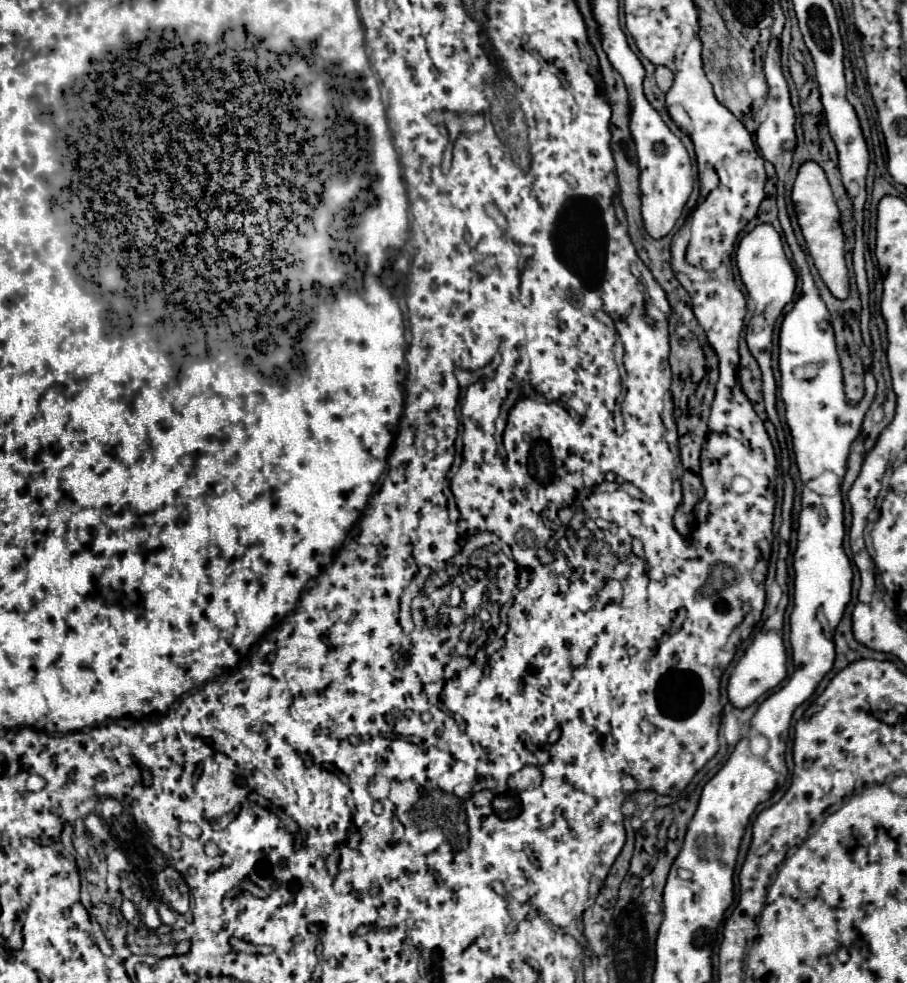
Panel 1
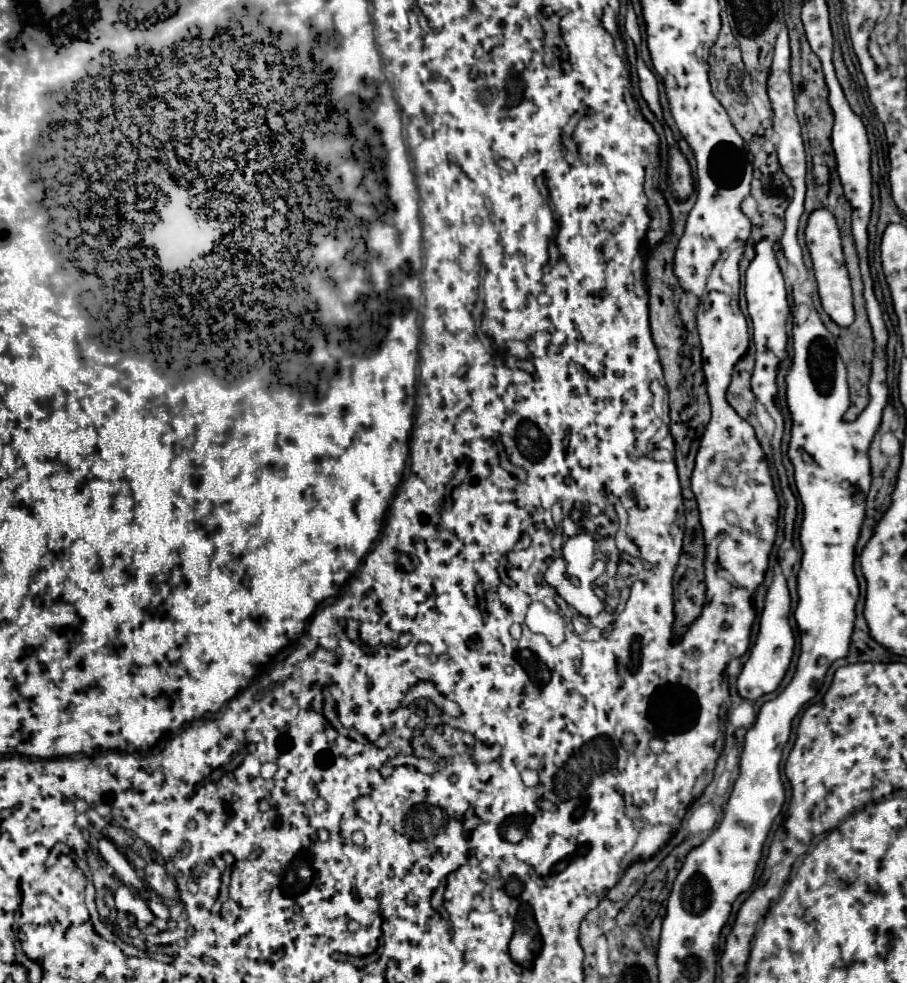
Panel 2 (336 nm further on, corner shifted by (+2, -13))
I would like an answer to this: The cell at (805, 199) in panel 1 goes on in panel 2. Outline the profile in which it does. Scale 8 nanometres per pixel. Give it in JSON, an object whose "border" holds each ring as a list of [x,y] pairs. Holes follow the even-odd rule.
{"border":[[[817,209],[811,213],[807,229],[805,229],[805,241],[813,259],[813,269],[815,269],[815,279],[819,283],[819,297],[823,311],[839,325],[839,327],[849,327],[855,319],[853,315],[853,297],[851,297],[851,283],[845,267],[845,257],[841,249],[841,237],[837,223],[833,215],[827,209]]]}

